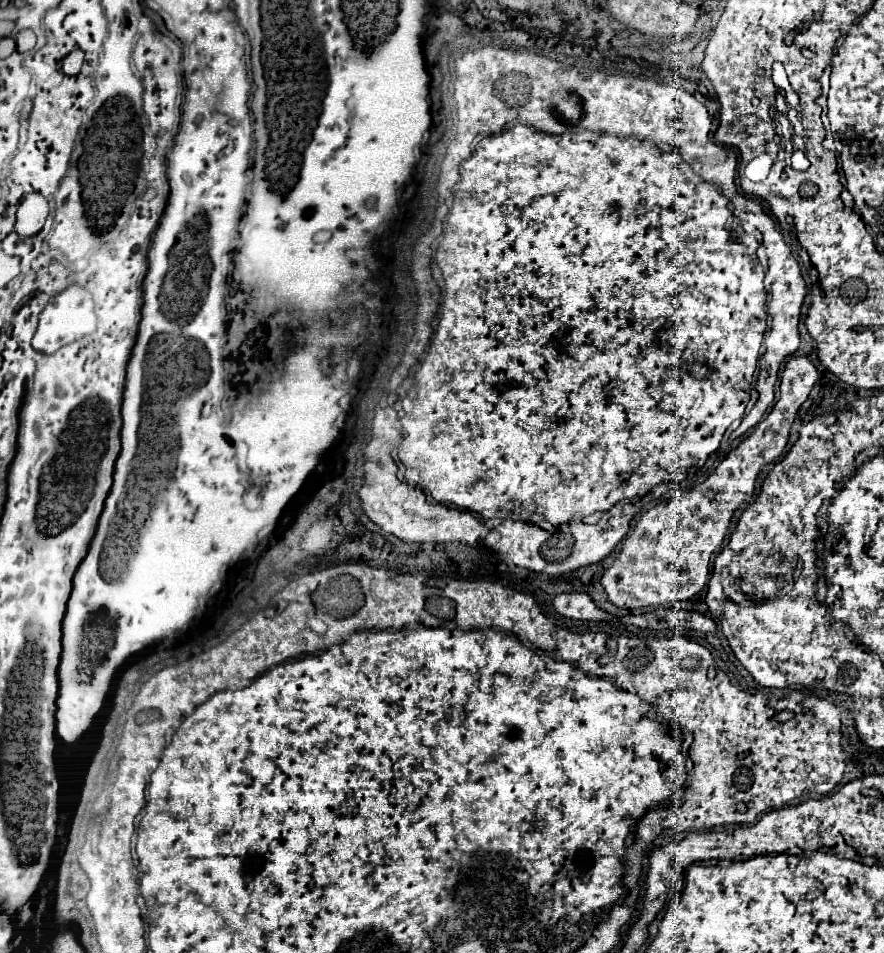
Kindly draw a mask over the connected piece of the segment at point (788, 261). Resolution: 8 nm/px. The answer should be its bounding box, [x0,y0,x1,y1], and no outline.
[358,46,802,576]

